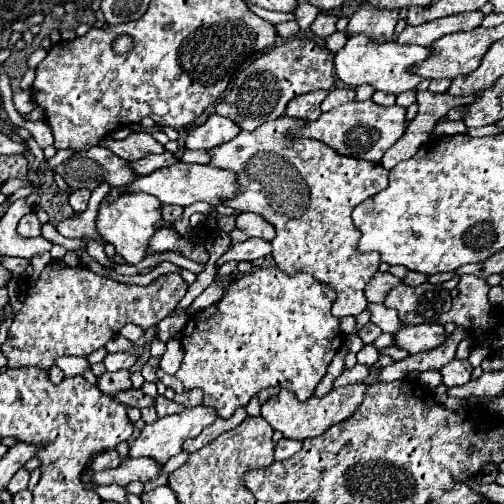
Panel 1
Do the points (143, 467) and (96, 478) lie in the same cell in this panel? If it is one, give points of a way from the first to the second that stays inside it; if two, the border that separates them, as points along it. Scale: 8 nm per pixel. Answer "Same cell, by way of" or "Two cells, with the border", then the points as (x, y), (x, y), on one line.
Same cell, by way of (119, 473)

